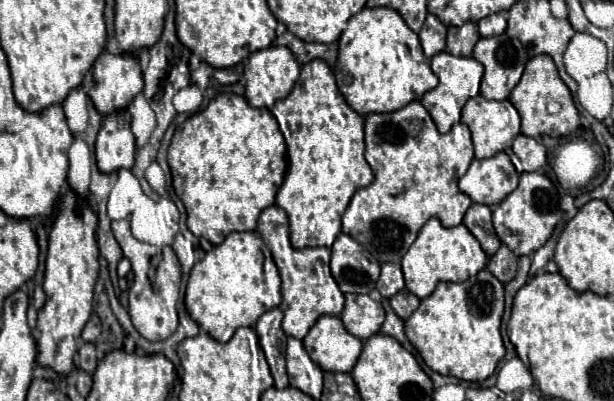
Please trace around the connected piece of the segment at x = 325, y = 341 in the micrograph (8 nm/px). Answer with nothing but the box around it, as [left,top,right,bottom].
[302,315,362,371]

